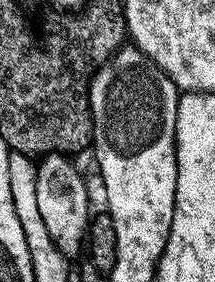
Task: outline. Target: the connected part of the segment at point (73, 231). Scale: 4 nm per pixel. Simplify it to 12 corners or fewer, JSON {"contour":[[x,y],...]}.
{"contour":[[64,154],[35,165],[38,210],[54,246],[81,255],[88,188]]}

